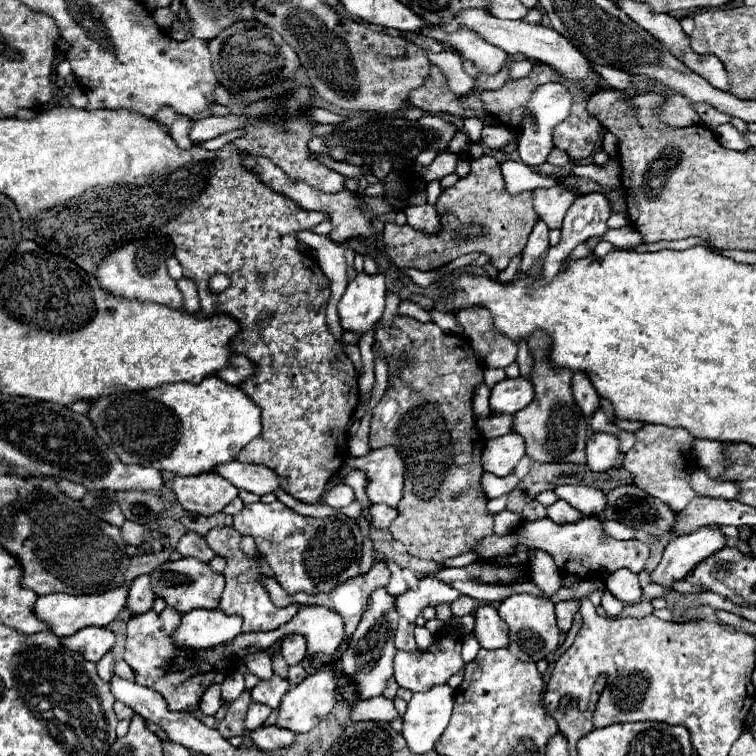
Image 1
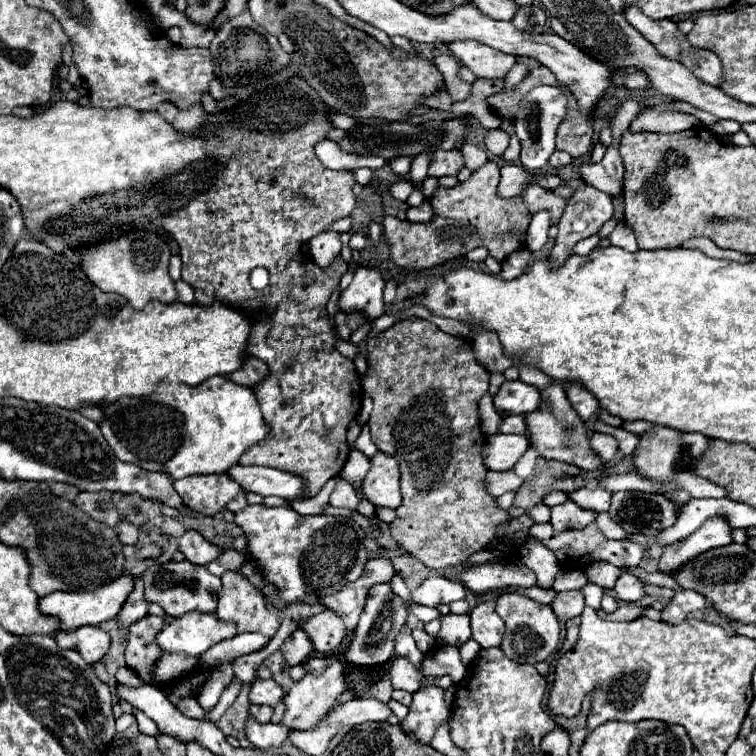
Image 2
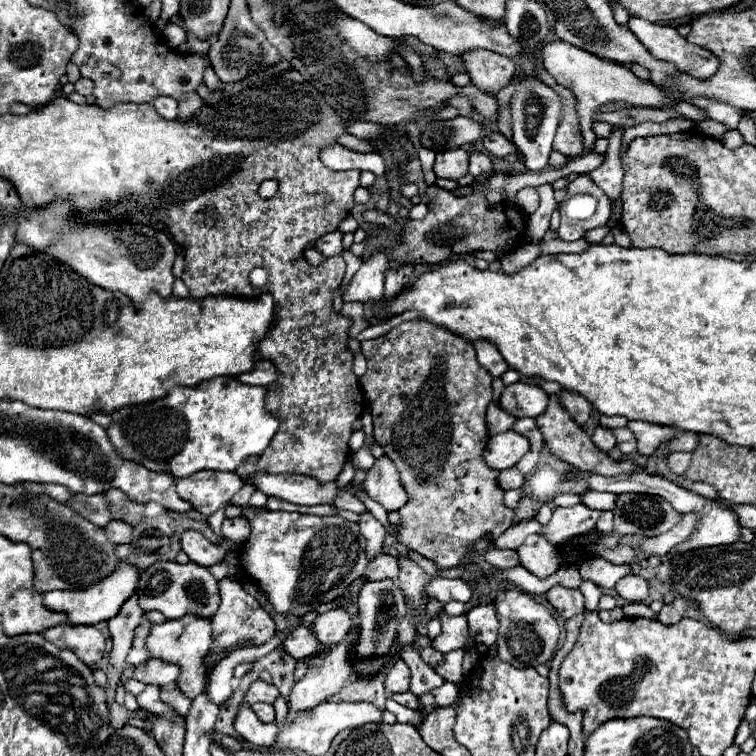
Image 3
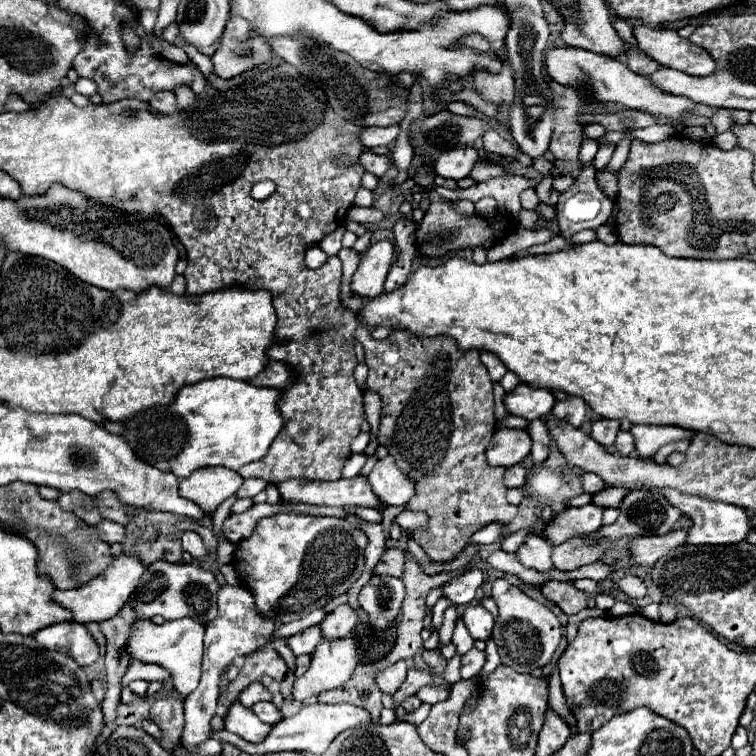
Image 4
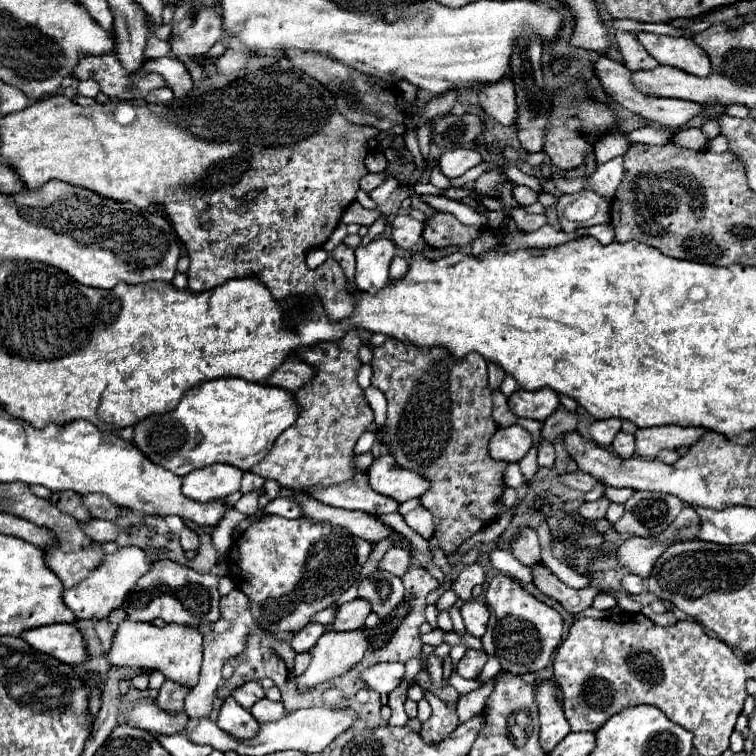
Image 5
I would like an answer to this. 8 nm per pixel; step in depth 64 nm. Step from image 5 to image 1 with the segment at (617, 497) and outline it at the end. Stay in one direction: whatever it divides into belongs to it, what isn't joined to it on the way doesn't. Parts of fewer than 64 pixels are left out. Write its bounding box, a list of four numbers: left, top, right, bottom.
[556,486,606,516]

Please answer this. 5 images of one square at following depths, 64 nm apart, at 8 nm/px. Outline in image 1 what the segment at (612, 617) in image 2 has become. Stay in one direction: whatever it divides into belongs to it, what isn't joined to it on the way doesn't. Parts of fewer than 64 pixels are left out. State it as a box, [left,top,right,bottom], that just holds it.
[619,601,653,618]

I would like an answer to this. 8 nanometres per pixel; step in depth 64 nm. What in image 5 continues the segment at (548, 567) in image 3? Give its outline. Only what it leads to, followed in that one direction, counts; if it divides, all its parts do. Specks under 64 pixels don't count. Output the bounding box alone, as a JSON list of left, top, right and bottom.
[510,526,542,566]

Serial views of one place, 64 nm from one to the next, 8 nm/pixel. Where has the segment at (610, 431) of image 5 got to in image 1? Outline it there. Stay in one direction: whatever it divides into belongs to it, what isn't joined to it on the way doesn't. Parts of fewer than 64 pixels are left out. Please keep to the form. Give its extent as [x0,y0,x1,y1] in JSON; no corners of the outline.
[588,434,620,472]

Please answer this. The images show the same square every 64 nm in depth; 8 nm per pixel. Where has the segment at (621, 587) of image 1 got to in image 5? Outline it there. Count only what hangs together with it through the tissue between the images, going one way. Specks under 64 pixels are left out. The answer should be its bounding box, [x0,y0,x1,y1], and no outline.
[622,574,644,594]

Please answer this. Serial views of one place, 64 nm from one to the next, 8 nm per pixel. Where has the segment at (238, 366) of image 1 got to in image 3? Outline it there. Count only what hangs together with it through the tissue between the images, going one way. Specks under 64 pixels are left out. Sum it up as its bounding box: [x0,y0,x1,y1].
[238,358,278,386]

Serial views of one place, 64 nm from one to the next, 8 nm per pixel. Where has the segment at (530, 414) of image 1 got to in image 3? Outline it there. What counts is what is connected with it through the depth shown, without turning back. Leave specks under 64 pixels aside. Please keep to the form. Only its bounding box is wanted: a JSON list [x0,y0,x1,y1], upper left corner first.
[536,396,646,476]

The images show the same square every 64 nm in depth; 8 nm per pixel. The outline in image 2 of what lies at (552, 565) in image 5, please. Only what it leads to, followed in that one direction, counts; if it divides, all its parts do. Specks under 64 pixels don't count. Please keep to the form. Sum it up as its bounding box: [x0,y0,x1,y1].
[582,582,604,610]

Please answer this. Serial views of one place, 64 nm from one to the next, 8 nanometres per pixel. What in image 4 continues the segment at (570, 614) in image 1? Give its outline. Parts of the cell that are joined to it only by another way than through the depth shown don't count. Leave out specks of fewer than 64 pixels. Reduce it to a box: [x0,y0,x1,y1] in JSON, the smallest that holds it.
[542,580,588,614]

